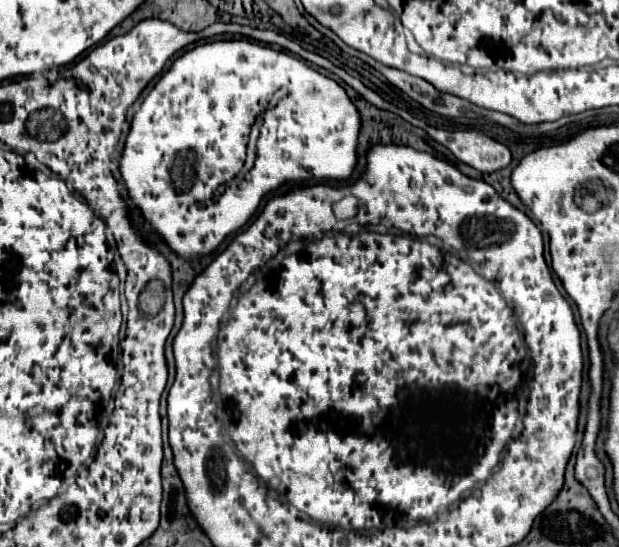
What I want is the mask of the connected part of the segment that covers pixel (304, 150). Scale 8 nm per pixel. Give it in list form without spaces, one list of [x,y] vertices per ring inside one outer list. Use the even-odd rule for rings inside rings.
[[[248,39],[212,41],[212,43],[198,45],[192,51],[184,53],[182,57],[178,57],[172,63],[172,67],[162,75],[162,79],[156,83],[156,87],[146,95],[142,107],[138,109],[138,113],[132,119],[130,133],[128,133],[126,143],[124,143],[124,151],[122,151],[122,159],[120,159],[120,173],[122,173],[122,179],[124,179],[126,187],[128,187],[130,197],[140,207],[146,223],[154,231],[158,231],[176,253],[180,253],[186,259],[192,259],[192,257],[200,257],[200,255],[206,255],[206,253],[214,251],[224,241],[226,235],[238,231],[254,215],[254,211],[258,209],[262,197],[268,191],[278,189],[284,181],[348,179],[352,175],[352,171],[354,171],[354,165],[356,165],[358,133],[360,133],[358,111],[354,109],[354,105],[348,99],[346,91],[334,79],[320,75],[318,71],[314,71],[304,61],[300,61],[300,59],[296,59],[292,55],[286,55],[282,51],[264,47],[264,45],[248,41]],[[258,117],[262,117],[262,125],[260,125],[260,137],[258,137],[258,145],[256,145],[256,159],[254,159],[254,165],[248,169],[246,167],[248,135],[250,135],[250,129],[252,129],[252,125],[256,123]]]

